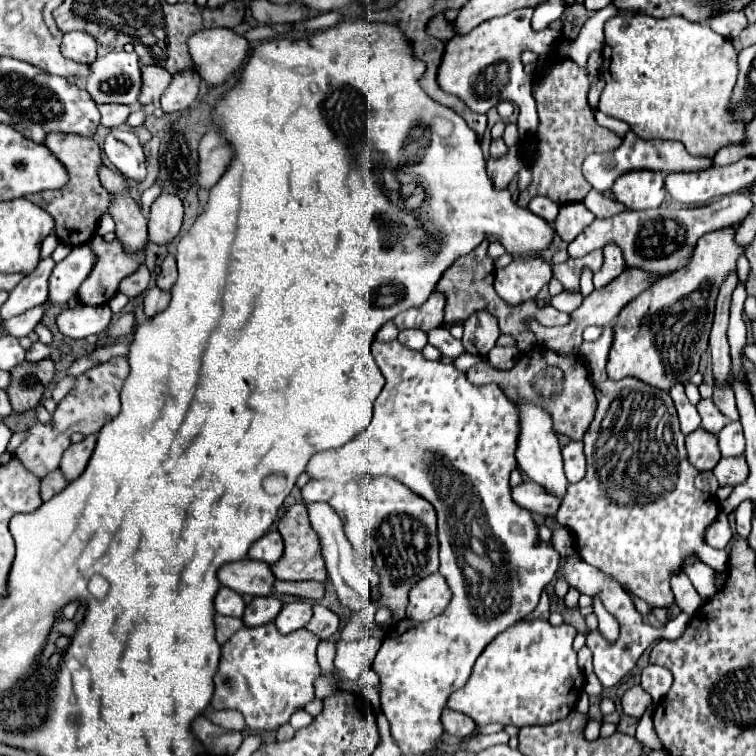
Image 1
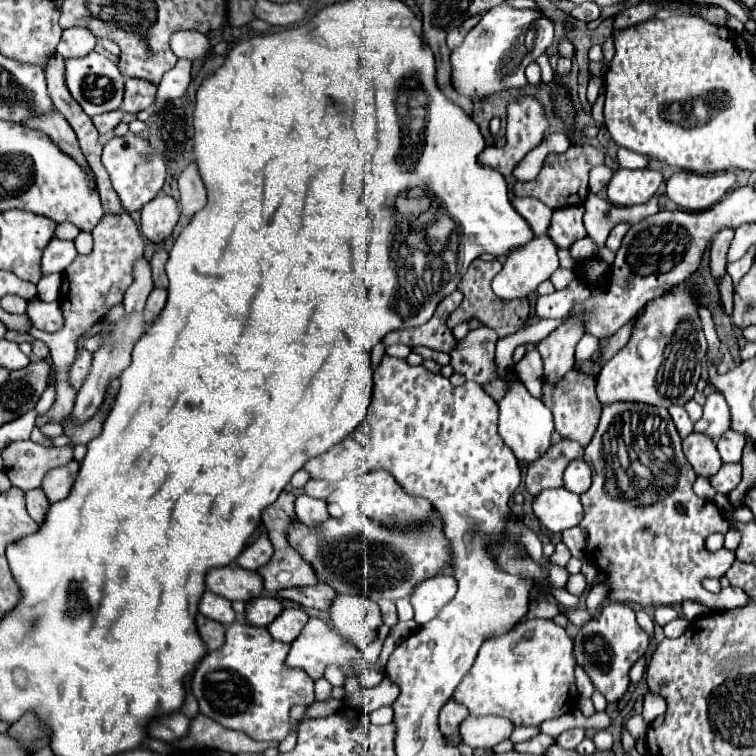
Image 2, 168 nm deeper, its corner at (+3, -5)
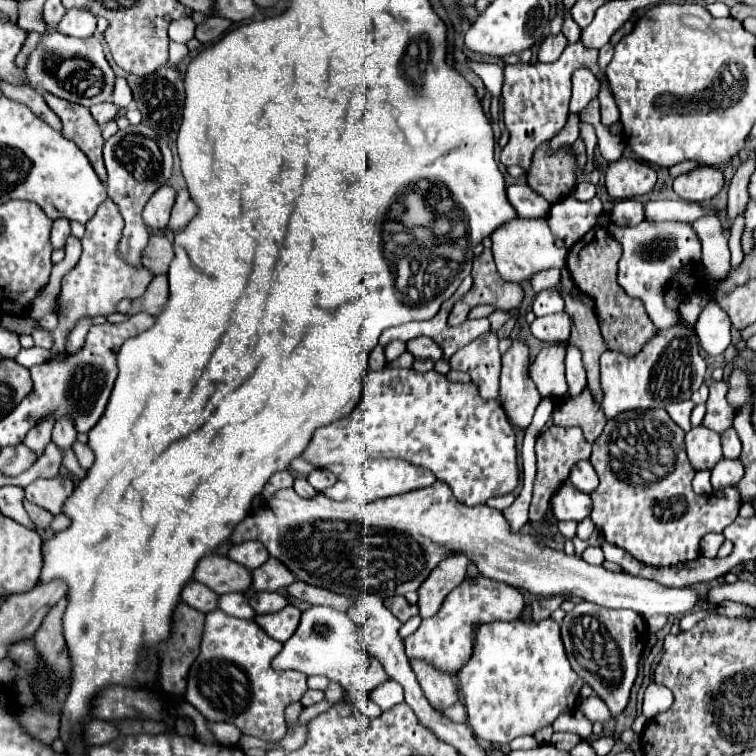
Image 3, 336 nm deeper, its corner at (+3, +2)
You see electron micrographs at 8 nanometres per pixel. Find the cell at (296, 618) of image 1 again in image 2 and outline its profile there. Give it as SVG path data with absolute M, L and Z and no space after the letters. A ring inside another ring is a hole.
M287 608L267 626L267 630L275 640L291 644L299 636L299 632L307 624L307 620L309 620L309 616L303 610Z

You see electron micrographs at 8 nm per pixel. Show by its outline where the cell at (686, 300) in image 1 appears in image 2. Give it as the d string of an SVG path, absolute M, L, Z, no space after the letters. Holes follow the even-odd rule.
M691 290L667 292L665 296L661 296L661 300L653 300L645 306L645 314L641 316L641 320L637 320L629 344L617 356L603 364L597 376L597 398L605 406L613 402L641 402L663 408L669 408L671 404L683 406L695 394L695 386L701 374L701 360L705 358L705 352L707 340L703 336L701 322L697 316L697 296Z

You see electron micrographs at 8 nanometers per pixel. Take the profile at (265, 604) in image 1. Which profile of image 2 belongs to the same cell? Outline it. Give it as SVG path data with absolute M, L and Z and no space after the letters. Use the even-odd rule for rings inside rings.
M259 596L245 604L245 620L253 626L269 626L279 614L283 606L277 598Z

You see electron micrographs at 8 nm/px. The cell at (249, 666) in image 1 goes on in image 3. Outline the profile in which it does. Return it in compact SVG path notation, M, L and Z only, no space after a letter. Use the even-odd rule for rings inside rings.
M215 609L205 619L205 633L201 641L201 653L191 665L187 679L187 701L199 709L207 721L223 721L239 727L241 733L259 737L263 741L279 741L287 733L285 725L285 707L293 701L299 701L307 693L307 675L299 671L275 671L271 667L271 659L283 649L277 639L271 639L253 619L239 619L233 615Z

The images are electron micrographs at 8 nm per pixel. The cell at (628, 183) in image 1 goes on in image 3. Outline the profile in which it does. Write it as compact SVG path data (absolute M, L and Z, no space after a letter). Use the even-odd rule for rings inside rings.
M617 159L609 163L605 183L607 183L607 193L613 199L631 199L645 195L653 189L657 181L657 173L653 167L639 159Z

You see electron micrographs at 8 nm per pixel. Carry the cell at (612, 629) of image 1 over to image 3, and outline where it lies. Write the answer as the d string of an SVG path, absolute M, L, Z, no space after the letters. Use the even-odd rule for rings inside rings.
M631 409L607 421L601 437L597 437L593 443L593 453L589 459L599 475L599 487L591 493L591 521L603 531L607 543L629 551L635 559L651 567L671 567L695 561L701 557L699 541L703 535L709 531L723 531L737 517L741 507L741 495L735 487L729 487L723 497L693 493L693 489L687 485L689 459L685 453L683 437L685 431L675 425L665 409Z

